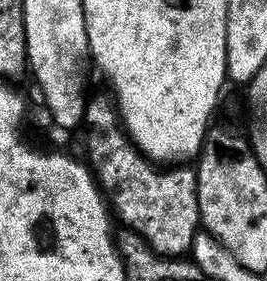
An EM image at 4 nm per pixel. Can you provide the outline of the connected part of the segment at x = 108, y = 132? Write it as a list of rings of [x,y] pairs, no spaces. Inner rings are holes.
[[[97,94],[94,98],[92,95],[85,103],[84,157],[93,177],[118,223],[121,221],[128,229],[143,236],[156,254],[163,254],[166,258],[188,255],[201,226],[196,169],[189,167],[188,170],[185,164],[162,168],[146,158],[129,137],[116,101],[105,94]]]

